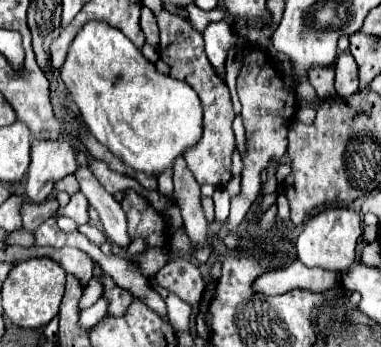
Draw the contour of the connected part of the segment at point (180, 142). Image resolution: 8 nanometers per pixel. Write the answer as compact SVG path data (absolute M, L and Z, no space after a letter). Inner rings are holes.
M88 21L76 33L66 53L66 61L60 67L60 77L80 109L80 117L88 131L134 171L160 175L164 169L172 167L178 155L184 155L188 147L198 143L202 135L202 107L192 87L184 81L172 79L170 75L158 73L154 63L150 63L122 31L104 21Z

